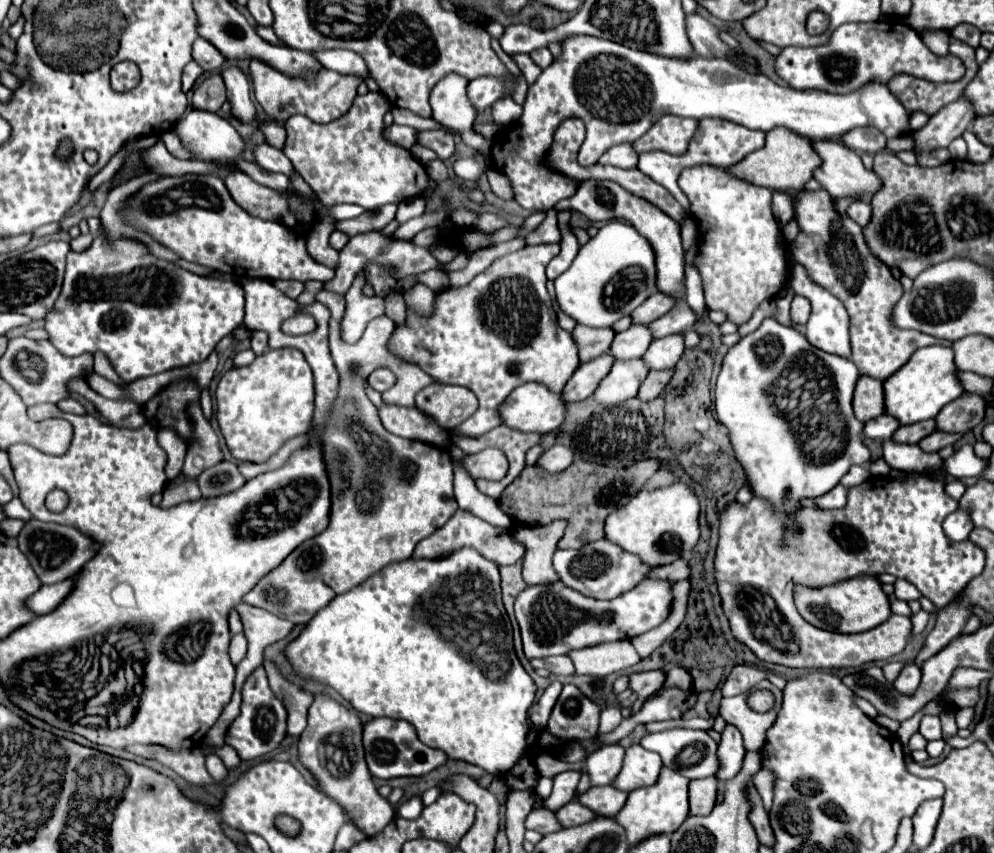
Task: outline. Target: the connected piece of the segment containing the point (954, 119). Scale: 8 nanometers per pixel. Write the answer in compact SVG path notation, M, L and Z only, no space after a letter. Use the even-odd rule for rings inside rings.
M964 98L944 106L928 120L924 128L912 132L914 150L932 152L938 148L948 148L948 144L968 128L972 118L976 118L976 114Z

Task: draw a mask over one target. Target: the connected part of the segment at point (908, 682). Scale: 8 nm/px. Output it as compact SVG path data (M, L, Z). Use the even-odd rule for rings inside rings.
M906 664L900 672L900 676L894 680L894 688L902 694L911 696L918 688L921 681L921 669L916 664Z

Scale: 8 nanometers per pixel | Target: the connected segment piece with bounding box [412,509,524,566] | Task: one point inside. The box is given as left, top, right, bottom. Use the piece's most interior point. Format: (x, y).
(464, 529)

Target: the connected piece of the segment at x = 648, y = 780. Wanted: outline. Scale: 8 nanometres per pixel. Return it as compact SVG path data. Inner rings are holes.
M634 744L626 748L624 766L620 774L616 776L616 782L612 786L622 792L632 792L642 786L650 786L658 780L662 768L662 760L656 752L640 748L640 744Z

